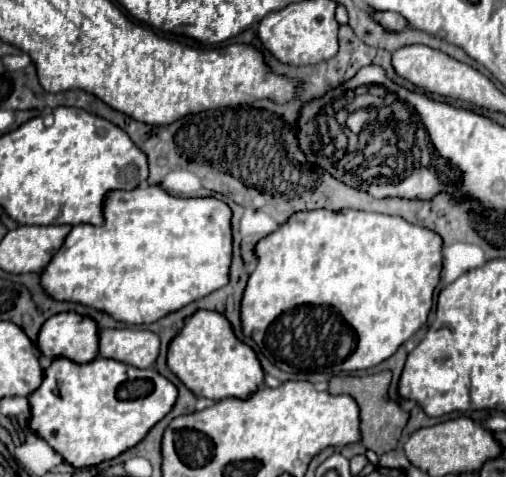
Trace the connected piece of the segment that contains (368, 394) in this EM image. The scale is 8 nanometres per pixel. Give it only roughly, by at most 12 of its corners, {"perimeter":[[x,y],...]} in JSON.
{"perimeter":[[390,371],[364,377],[338,375],[328,393],[348,393],[360,407],[360,441],[368,449],[394,451],[408,421],[388,399]]}

